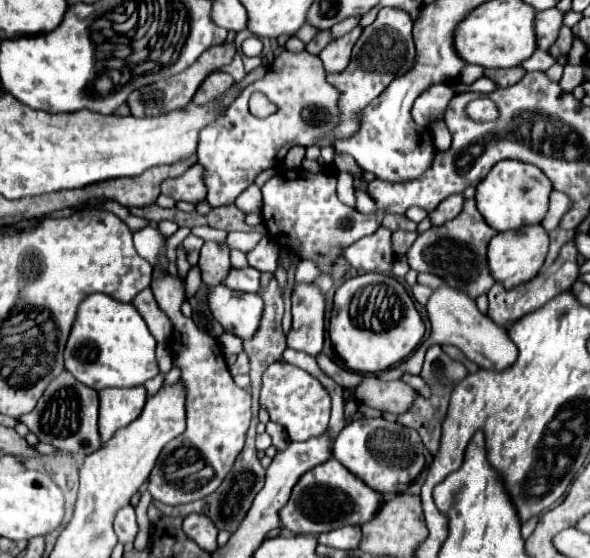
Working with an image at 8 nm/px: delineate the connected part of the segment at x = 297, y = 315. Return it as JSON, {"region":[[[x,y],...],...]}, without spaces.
{"region":[[[295,283],[291,303],[293,327],[287,345],[315,357],[325,341],[325,293],[317,283]]]}

